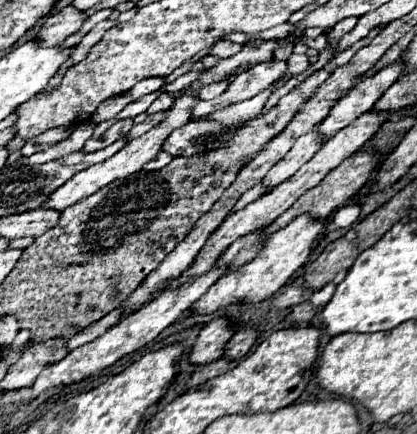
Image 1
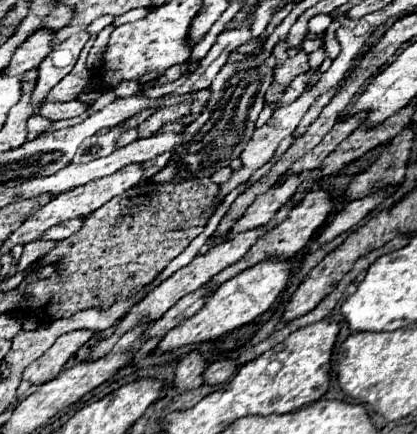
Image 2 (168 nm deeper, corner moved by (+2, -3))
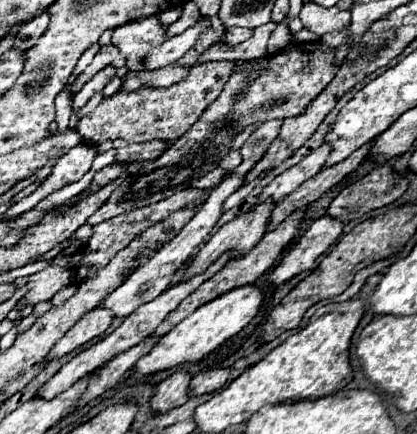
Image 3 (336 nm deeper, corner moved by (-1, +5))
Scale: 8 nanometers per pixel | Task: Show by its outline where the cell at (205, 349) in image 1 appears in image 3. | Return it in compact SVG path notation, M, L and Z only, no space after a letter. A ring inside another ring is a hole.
M177 371L171 377L167 377L163 383L159 383L151 399L151 411L167 413L175 407L181 407L189 399L189 393L187 393L189 381L191 381L191 375L187 375L185 371Z

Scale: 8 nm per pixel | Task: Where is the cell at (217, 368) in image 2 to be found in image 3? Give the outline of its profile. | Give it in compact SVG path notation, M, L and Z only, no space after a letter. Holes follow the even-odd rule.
M213 369L207 373L199 373L191 379L189 397L201 397L205 393L215 393L225 387L229 379L229 369Z

